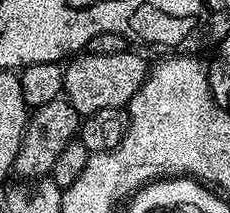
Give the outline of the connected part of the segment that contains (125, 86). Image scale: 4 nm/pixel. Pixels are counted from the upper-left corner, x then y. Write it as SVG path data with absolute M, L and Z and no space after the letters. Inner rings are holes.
M134 49L103 55L79 53L65 64L62 89L65 98L78 110L79 116L85 117L100 109L125 108L146 80L147 74L148 63L145 63Z

